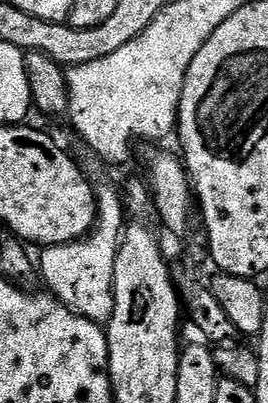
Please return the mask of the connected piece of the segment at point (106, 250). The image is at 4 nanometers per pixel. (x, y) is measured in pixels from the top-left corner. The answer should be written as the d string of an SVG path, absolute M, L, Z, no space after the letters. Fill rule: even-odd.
M97 170L91 174L94 196L97 199L97 220L84 238L76 242L47 246L39 254L39 274L46 282L48 293L62 304L82 314L87 320L98 324L107 324L115 308L113 295L113 277L115 276L115 256L121 247L121 236L127 225L127 211L120 189L113 187L113 182Z

